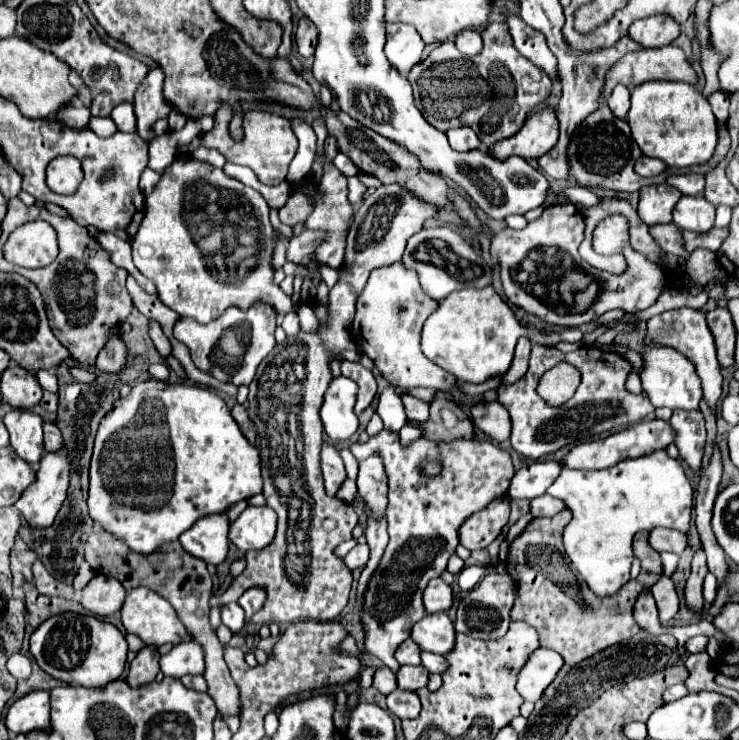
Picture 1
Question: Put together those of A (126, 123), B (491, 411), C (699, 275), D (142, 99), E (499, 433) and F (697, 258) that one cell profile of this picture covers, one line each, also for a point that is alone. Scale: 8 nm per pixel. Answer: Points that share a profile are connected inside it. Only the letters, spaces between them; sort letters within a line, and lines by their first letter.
A
B E
C F
D

